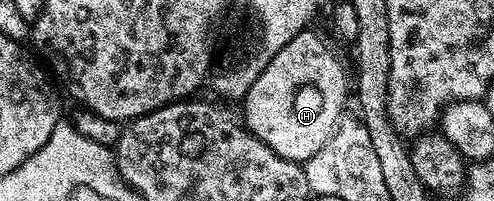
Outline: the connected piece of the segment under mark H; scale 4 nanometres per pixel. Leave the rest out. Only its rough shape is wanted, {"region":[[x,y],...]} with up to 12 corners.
{"region":[[316,33],[267,58],[242,124],[309,161],[350,101],[350,73]]}

